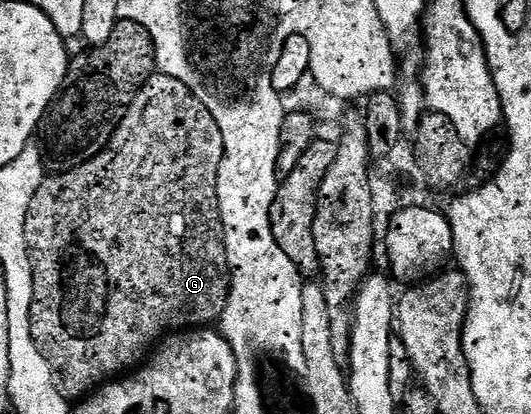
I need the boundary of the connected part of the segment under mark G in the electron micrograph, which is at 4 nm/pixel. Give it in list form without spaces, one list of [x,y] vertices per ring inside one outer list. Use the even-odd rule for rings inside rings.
[[[154,74],[139,90],[131,106],[125,110],[125,116],[119,122],[111,142],[100,154],[86,164],[80,164],[78,168],[61,170],[58,176],[46,175],[35,198],[31,198],[25,223],[25,241],[29,247],[29,260],[33,264],[31,330],[43,358],[47,358],[47,362],[53,367],[53,375],[59,381],[59,387],[66,397],[84,397],[102,382],[116,377],[113,376],[116,372],[128,373],[146,359],[147,353],[158,341],[170,334],[213,326],[220,321],[227,306],[231,279],[223,218],[219,210],[219,166],[224,157],[223,134],[219,131],[219,122],[211,118],[211,110],[207,110],[207,106],[203,106],[203,102],[199,102],[199,98],[195,98],[195,94],[191,94],[191,90],[183,86],[183,82],[179,82],[179,78]]]

